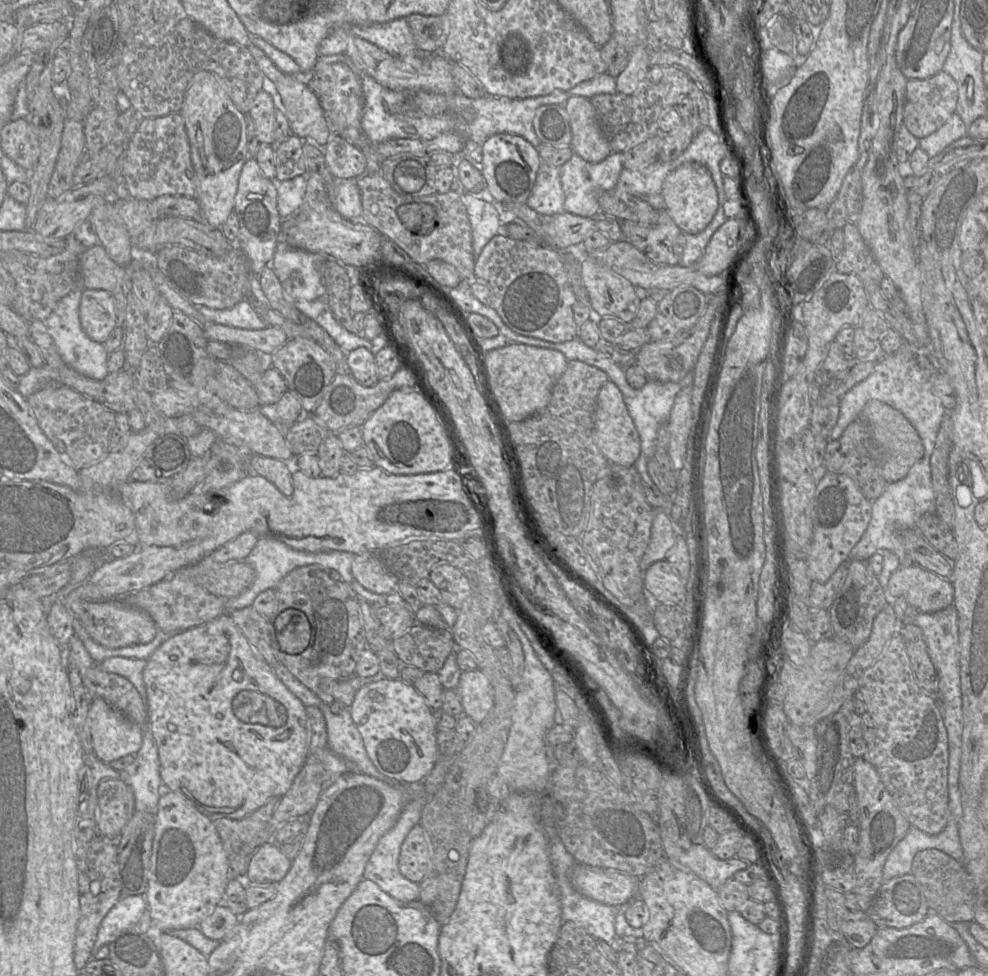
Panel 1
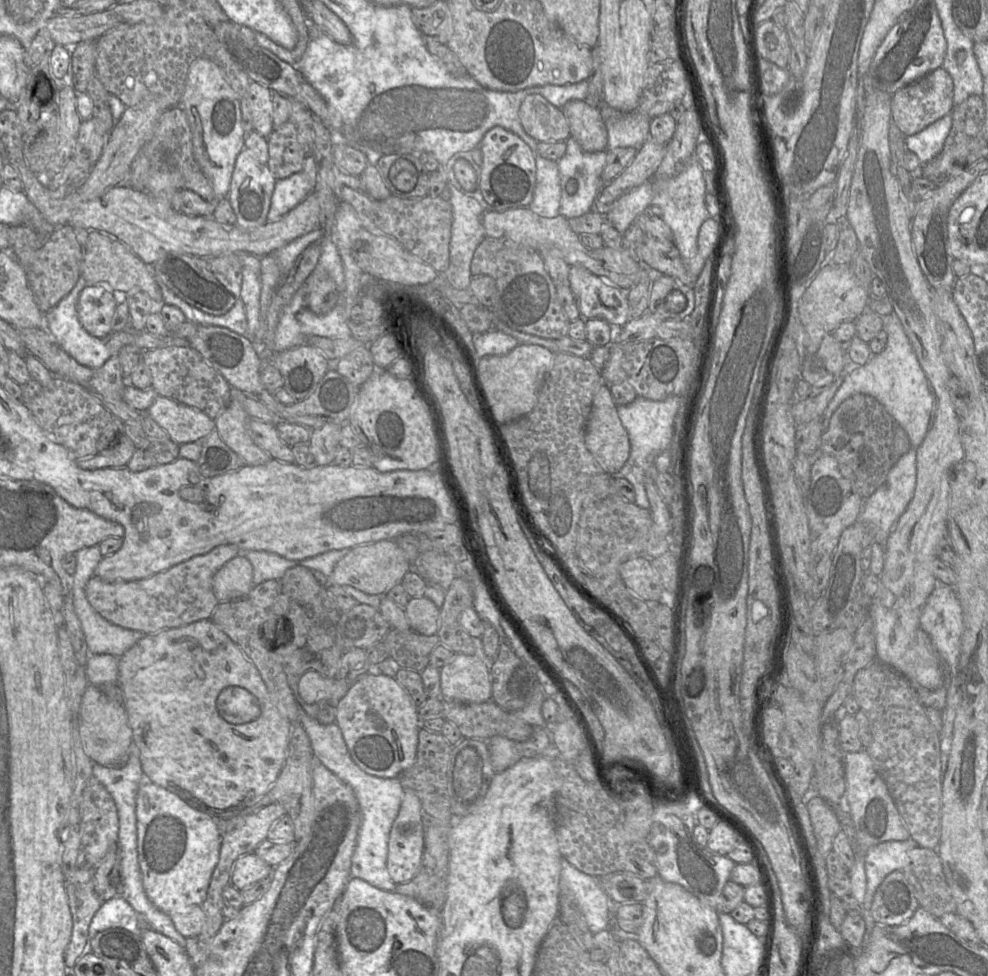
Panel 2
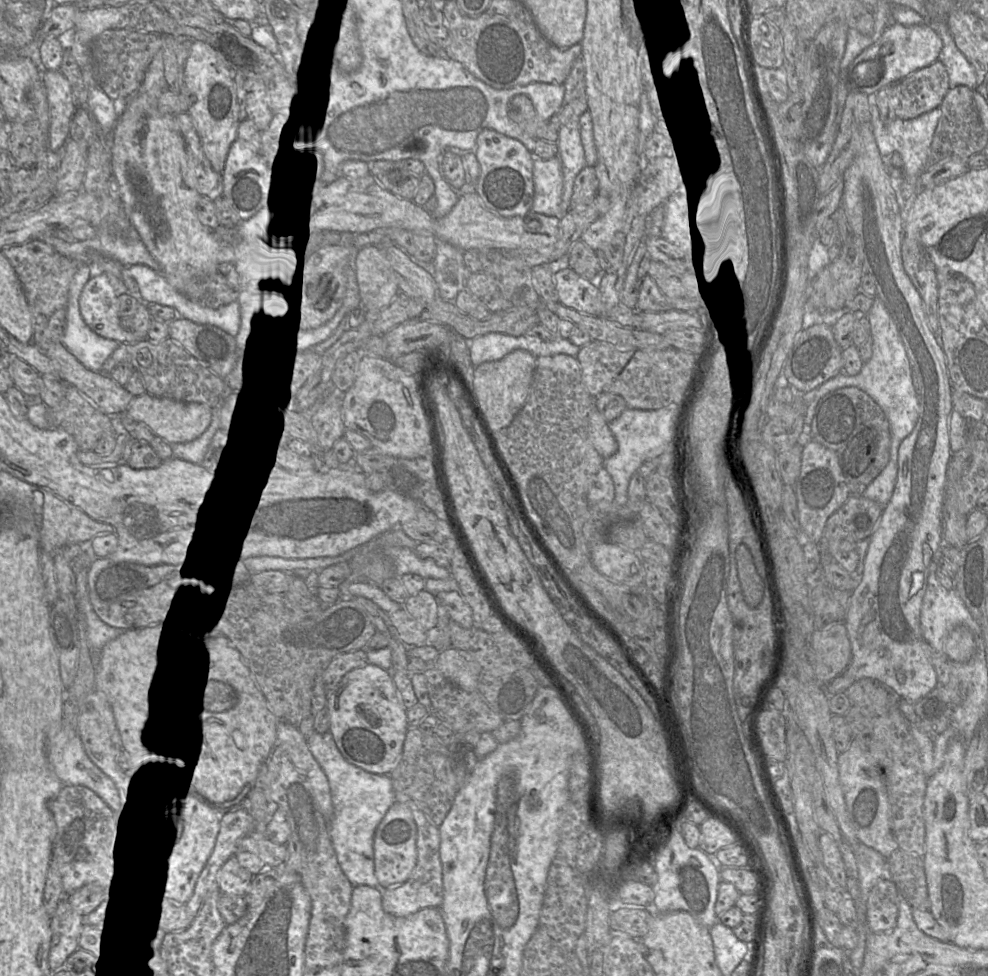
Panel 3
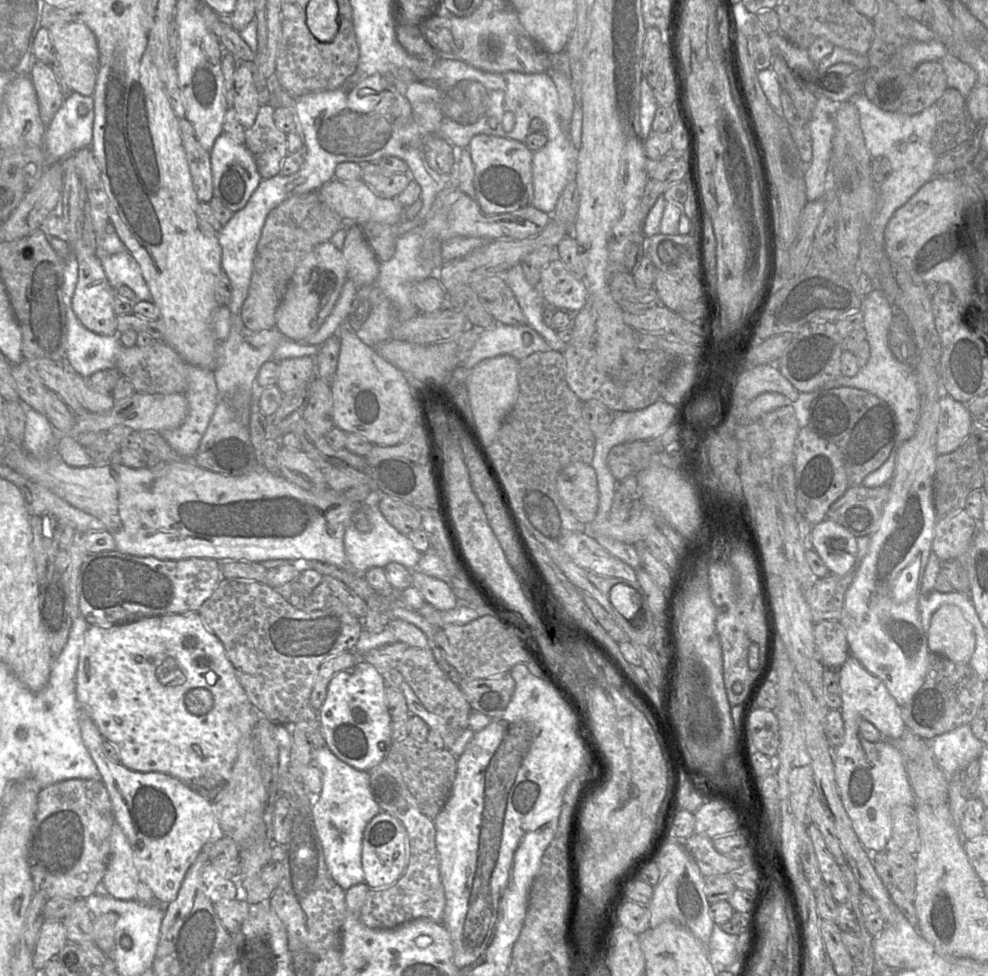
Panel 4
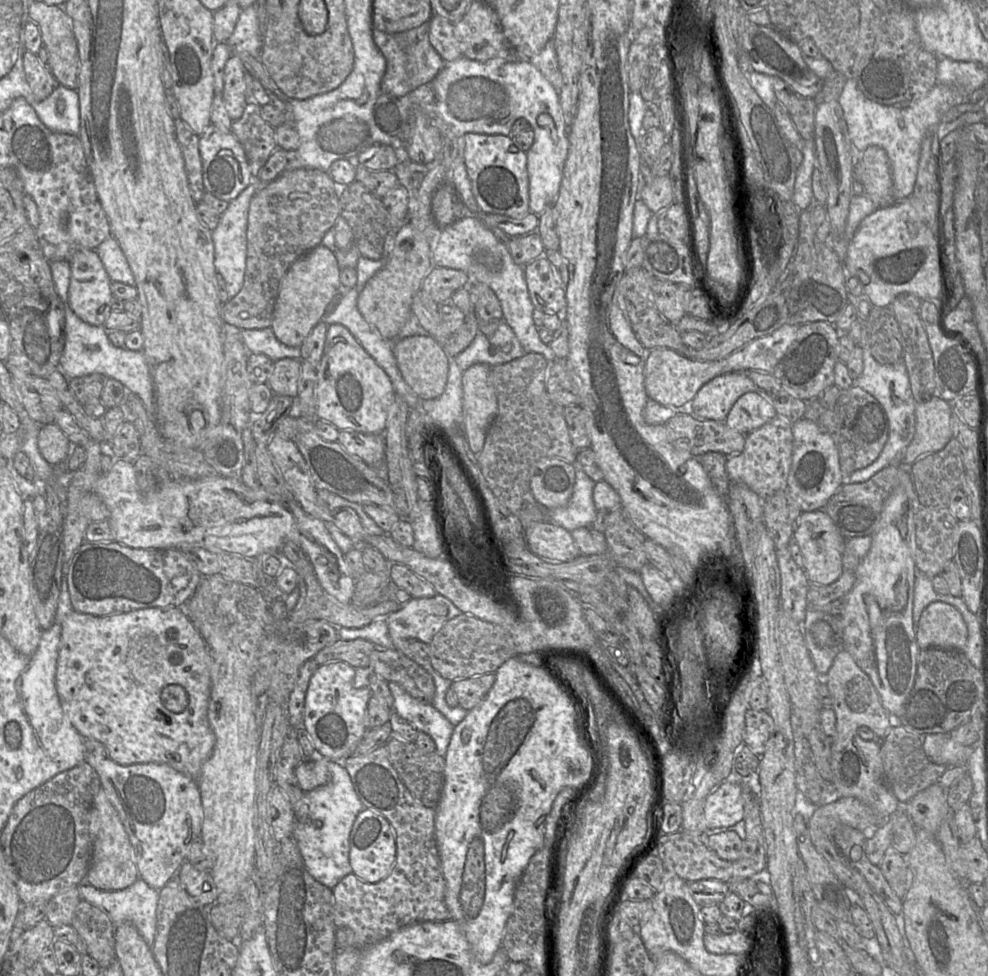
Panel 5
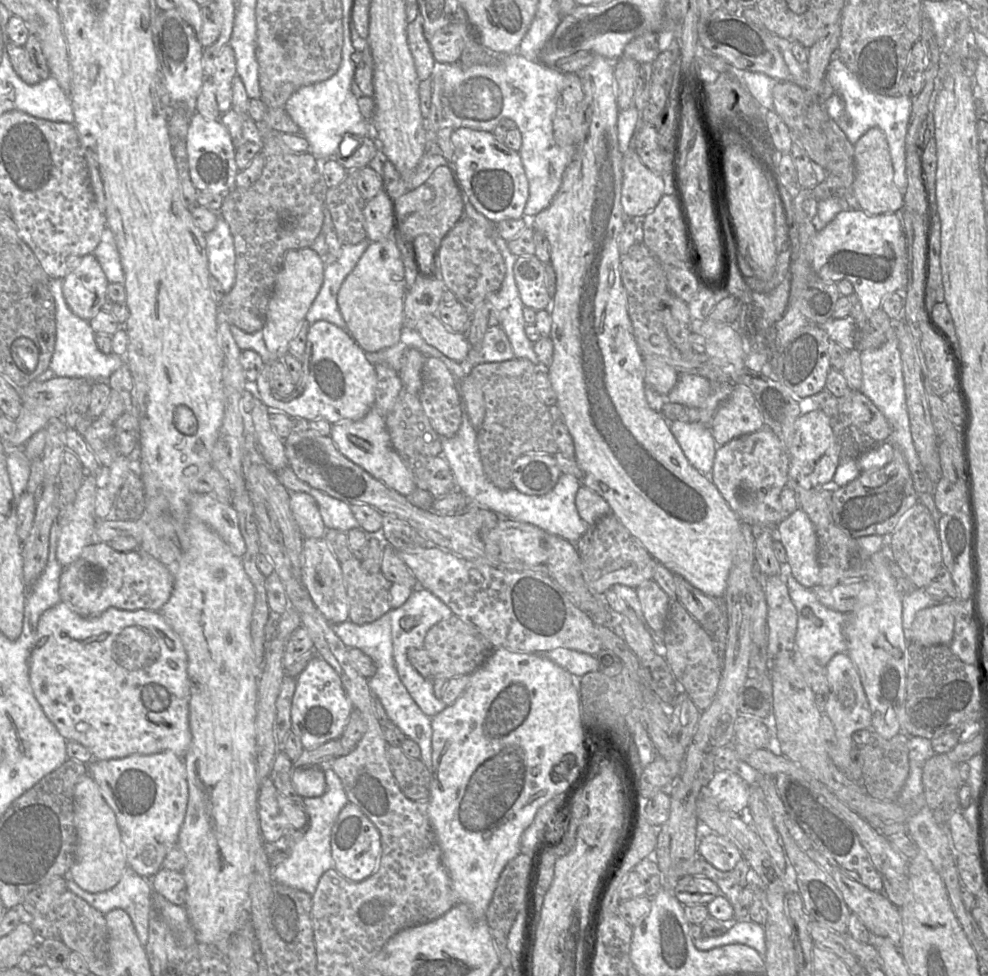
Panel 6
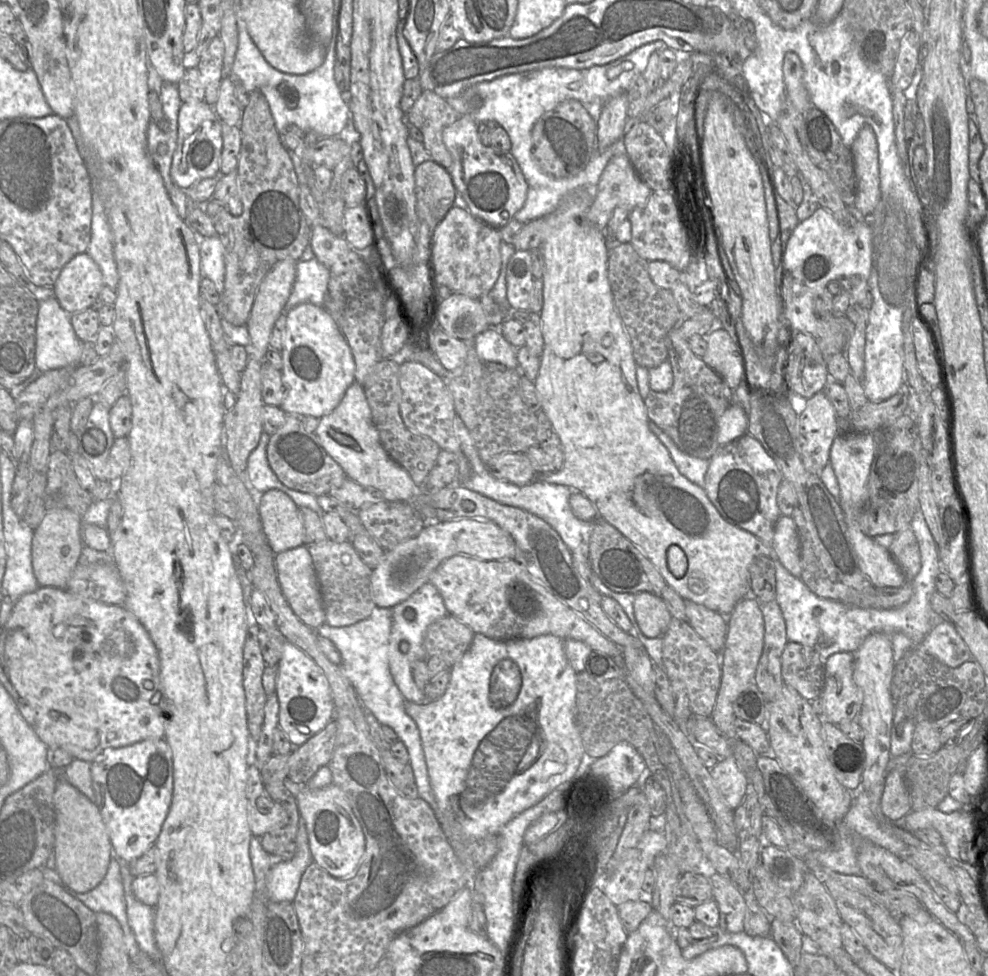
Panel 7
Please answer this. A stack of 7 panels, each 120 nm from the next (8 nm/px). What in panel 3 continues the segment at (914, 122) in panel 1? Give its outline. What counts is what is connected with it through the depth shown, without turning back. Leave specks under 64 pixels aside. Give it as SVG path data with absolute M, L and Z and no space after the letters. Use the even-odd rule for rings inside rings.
M938 60L894 83L892 108L897 119L914 119L939 108L949 89L948 72Z

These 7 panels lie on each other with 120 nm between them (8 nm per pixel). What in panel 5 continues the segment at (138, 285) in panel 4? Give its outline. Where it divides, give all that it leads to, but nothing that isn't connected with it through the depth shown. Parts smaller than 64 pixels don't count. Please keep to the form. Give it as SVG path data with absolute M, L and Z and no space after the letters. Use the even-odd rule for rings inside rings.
M113 236L106 238L95 251L112 282L135 286L135 278L127 258Z

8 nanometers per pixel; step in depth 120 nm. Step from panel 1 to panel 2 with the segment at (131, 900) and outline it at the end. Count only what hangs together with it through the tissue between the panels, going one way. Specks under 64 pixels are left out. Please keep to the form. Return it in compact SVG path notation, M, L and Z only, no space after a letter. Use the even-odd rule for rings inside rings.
M114 897L102 903L91 920L89 939L109 928L122 928L133 933L141 933L145 930L141 930L138 913L122 897Z

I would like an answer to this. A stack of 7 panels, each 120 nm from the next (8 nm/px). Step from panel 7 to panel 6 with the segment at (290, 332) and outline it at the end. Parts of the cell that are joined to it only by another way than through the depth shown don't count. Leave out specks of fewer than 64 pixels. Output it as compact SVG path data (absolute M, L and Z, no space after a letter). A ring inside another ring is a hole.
M325 320L309 326L303 364L303 376L296 390L288 398L279 398L272 388L270 376L265 376L265 386L257 387L257 396L263 404L282 410L291 417L308 421L321 419L331 424L342 420L360 420L374 406L377 374L364 350L346 329Z

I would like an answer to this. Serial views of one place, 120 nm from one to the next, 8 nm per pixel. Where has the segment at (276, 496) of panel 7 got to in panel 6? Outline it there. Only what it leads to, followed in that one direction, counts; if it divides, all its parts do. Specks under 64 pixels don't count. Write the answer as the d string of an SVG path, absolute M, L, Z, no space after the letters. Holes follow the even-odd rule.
M290 493L290 507L304 538L323 538L326 528L315 499L306 493Z

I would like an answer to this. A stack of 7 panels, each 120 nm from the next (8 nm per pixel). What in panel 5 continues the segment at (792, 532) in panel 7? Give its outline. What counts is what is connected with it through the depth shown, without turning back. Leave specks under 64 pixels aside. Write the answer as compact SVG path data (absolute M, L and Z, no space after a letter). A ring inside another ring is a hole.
M824 510L803 512L800 515L792 541L803 555L803 569L812 585L826 586L834 583L842 575L846 540Z

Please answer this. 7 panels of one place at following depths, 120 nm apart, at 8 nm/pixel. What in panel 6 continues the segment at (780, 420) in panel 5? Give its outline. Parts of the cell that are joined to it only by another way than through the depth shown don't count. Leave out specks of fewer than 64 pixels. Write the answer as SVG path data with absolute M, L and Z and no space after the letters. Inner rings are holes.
M763 428L717 447L711 481L743 524L776 528L781 522L780 494L788 485L789 459L778 436Z

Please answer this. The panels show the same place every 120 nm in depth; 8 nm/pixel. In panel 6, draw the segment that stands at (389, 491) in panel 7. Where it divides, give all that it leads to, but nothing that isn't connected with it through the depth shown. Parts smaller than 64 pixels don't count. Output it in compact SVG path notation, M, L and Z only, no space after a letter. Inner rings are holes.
M374 406L360 420L342 420L332 424L329 436L346 458L388 487L404 496L411 495L417 489L413 474L393 447L384 417Z

